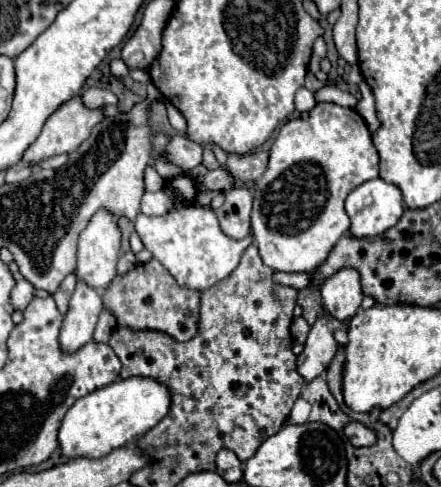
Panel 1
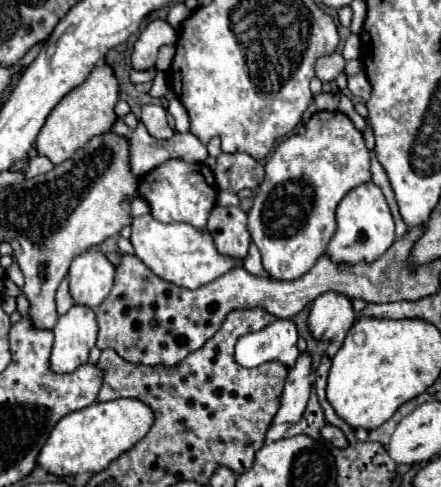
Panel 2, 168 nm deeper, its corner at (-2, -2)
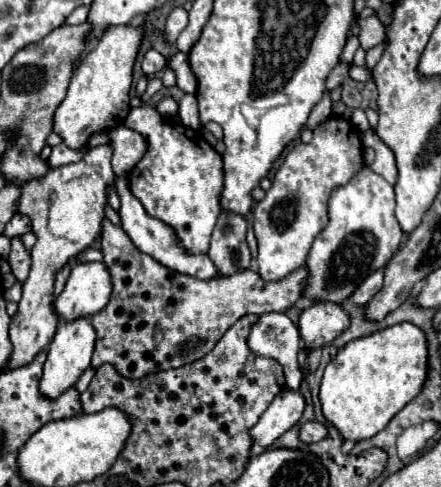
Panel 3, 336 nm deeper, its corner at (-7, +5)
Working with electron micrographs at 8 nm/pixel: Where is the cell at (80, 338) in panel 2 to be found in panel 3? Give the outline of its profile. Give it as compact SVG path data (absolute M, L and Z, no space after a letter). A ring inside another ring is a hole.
M75 318L71 322L61 322L55 338L51 340L49 348L47 348L47 362L43 366L43 378L41 378L41 392L47 398L57 398L59 394L63 394L67 388L71 388L79 376L89 368L91 364L91 356L93 356L93 348L95 348L95 328L91 324L89 318Z

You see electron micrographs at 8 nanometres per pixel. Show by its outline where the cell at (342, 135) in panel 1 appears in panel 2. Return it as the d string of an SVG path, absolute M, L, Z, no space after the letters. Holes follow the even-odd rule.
M318 111L306 123L304 135L292 135L278 145L266 163L266 177L260 183L254 205L248 213L248 231L256 243L262 265L270 279L292 281L302 277L324 255L328 241L336 233L336 207L340 199L354 187L370 181L370 153L364 145L362 133L340 111Z

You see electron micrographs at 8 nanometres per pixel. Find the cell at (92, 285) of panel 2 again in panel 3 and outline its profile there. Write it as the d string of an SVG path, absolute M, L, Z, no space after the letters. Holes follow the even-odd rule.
M79 262L65 284L65 290L55 298L55 312L61 320L75 320L79 316L91 316L105 308L111 296L111 274L103 262Z

